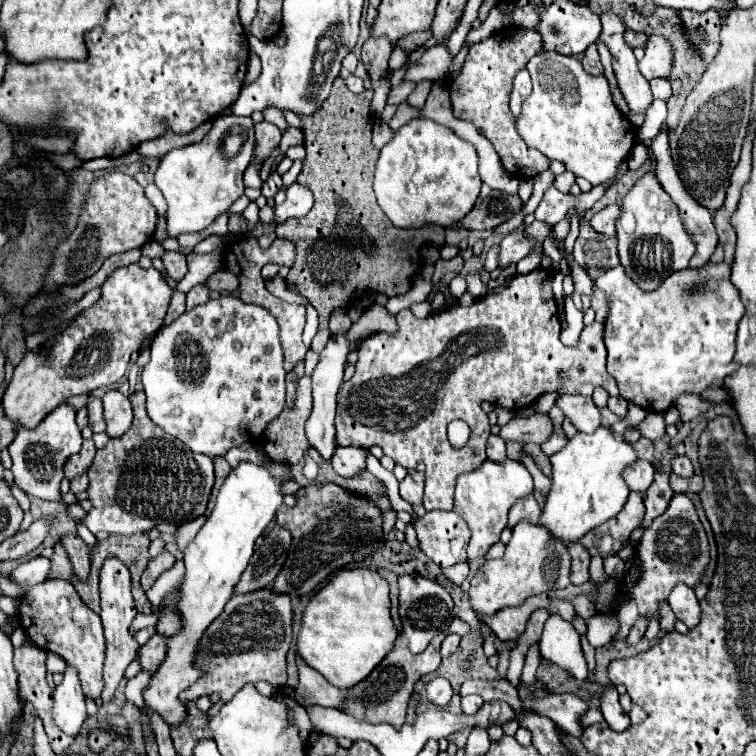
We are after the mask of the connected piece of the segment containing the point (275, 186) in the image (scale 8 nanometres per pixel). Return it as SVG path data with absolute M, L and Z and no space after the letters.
M273 172L267 180L265 180L265 184L263 184L263 188L261 188L261 192L263 192L263 196L267 196L267 198L273 198L279 190L281 190L281 186L283 186L283 182L281 182L281 176L277 174L277 172Z

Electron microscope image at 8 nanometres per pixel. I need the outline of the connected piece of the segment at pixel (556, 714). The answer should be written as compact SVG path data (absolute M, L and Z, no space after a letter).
M549 694L543 700L523 701L528 710L551 718L559 728L573 736L581 736L581 718L587 712L587 702L577 694Z

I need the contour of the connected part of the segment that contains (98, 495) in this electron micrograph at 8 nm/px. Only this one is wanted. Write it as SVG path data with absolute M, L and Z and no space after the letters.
M137 390L131 396L133 404L133 424L131 428L119 436L107 442L101 450L97 450L97 456L87 470L89 474L89 500L93 508L87 512L87 516L81 520L83 526L87 526L93 534L97 532L109 532L109 534L137 534L137 532L147 532L155 528L161 522L167 524L183 524L189 520L195 520L197 516L205 514L207 500L213 488L213 460L205 454L195 454L191 452L181 440L167 436L157 424L151 422L145 410L145 392Z

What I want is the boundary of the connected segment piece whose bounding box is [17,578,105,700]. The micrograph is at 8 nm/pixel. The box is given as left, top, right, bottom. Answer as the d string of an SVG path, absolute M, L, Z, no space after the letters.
M55 578L43 584L21 586L21 588L25 590L25 594L19 598L17 616L19 616L19 626L25 630L27 638L39 650L59 654L67 664L71 664L79 674L85 696L97 700L103 690L101 672L105 660L105 636L103 636L101 618L83 604L79 594L75 592L75 586L69 580Z

